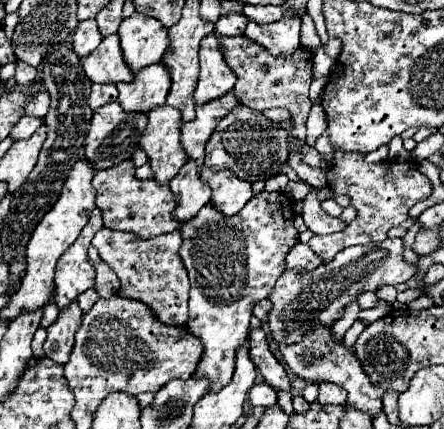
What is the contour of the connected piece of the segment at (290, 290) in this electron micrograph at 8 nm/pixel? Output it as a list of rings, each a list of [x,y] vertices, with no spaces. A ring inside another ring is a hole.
[[[399,237],[385,239],[377,245],[357,245],[343,249],[331,263],[319,265],[309,273],[301,273],[301,277],[293,271],[285,271],[269,295],[273,303],[269,313],[269,329],[273,339],[277,343],[301,341],[305,329],[309,327],[307,323],[315,321],[321,325],[333,325],[333,321],[343,315],[343,307],[349,301],[355,301],[359,293],[375,291],[381,285],[405,283],[415,273],[417,267],[403,259],[403,239]]]

